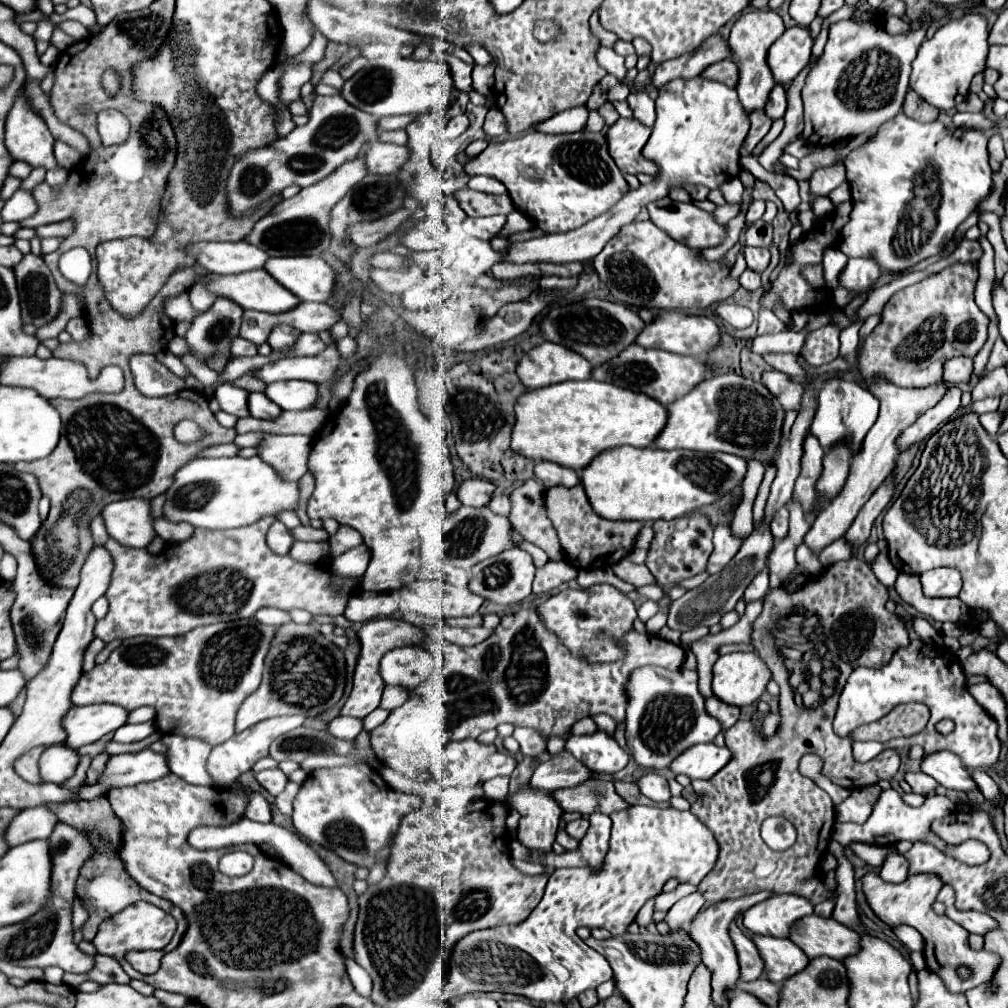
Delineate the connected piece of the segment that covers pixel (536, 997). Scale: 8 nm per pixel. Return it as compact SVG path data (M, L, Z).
M631 806L621 812L613 812L609 818L613 820L611 846L599 872L593 872L591 868L557 868L549 876L543 900L537 904L527 920L511 926L477 930L459 940L459 944L455 944L451 956L451 970L453 974L455 970L459 970L461 980L455 982L453 978L453 988L449 986L449 992L453 996L457 992L511 992L525 996L533 1002L569 1002L587 988L597 988L605 980L613 978L613 970L599 952L589 948L577 936L577 928L605 928L611 934L625 934L627 926L635 920L647 898L659 894L663 884L671 876L675 876L679 882L691 882L693 886L699 886L699 882L713 870L717 862L719 844L715 836L691 812L681 812L675 808Z

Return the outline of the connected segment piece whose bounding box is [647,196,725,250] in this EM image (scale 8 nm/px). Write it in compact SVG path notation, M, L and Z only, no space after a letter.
M669 196L663 200L655 200L647 204L651 222L663 232L667 232L673 240L695 248L705 250L719 244L725 236L725 226L713 220L713 214L699 210L693 204L675 202Z

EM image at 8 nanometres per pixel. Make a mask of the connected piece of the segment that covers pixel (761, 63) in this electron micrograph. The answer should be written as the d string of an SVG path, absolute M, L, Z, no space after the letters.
M769 8L751 10L751 12L743 14L731 28L727 42L729 42L729 50L731 50L731 60L739 68L739 82L737 82L735 90L739 94L739 100L741 100L745 112L749 112L751 108L763 108L767 104L769 92L775 86L773 72L767 64L767 50L783 32L785 32L785 24L783 24L781 16Z

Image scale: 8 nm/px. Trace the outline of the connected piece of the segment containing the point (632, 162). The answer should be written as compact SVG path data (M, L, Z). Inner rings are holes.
M619 118L607 132L609 154L619 166L621 172L629 174L657 174L659 168L655 162L647 160L641 150L651 136L651 128L641 124L635 118Z

